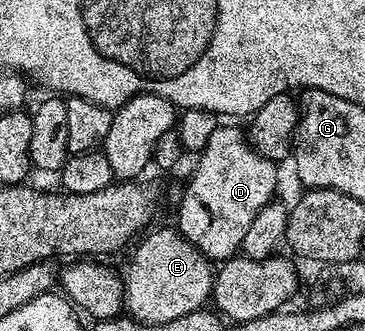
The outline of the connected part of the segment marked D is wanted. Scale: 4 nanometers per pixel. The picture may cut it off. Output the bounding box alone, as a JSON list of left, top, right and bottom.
[177,123,280,263]

